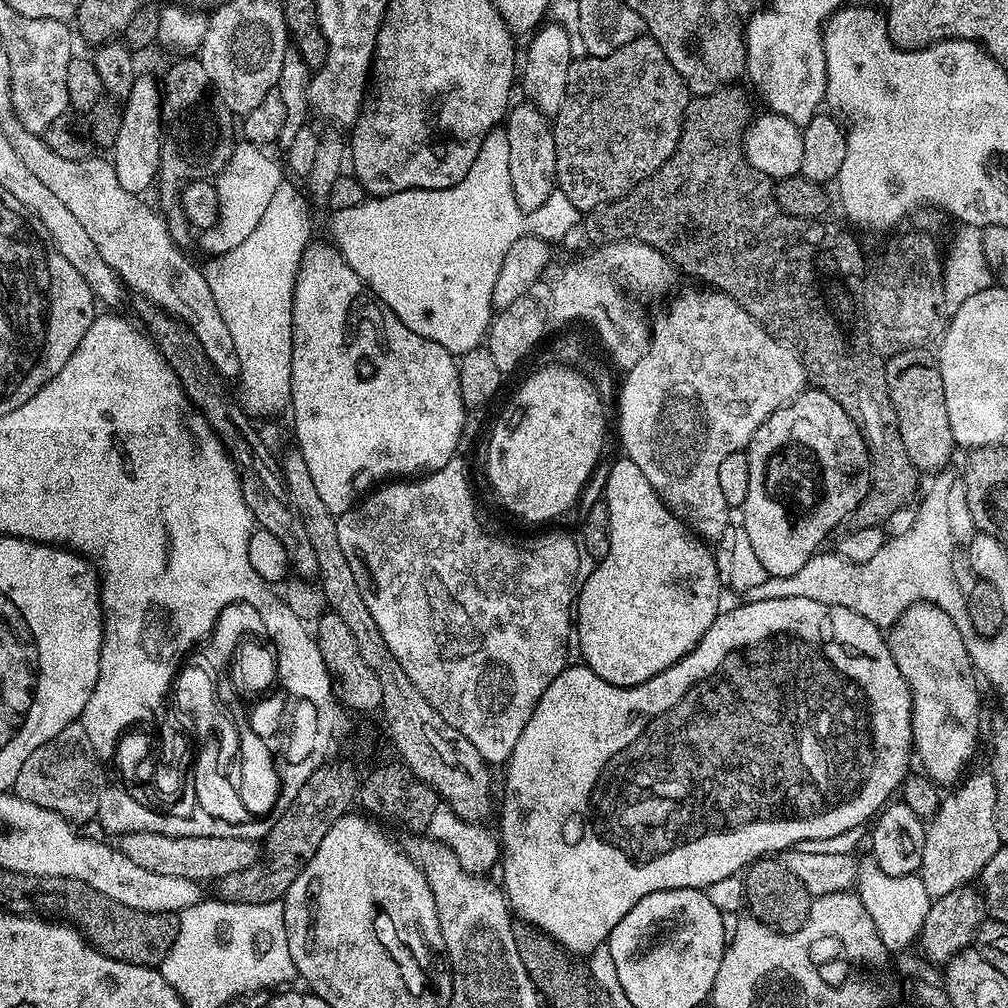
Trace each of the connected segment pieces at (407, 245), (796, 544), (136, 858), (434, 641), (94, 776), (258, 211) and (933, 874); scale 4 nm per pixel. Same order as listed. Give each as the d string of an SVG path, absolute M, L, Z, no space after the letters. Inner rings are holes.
M503 127L493 128L462 182L449 188L411 188L364 201L368 208L380 208L380 232L400 232L400 248L392 244L392 256L384 252L384 260L380 260L380 293L377 298L394 310L398 319L410 326L414 334L438 342L438 346L453 354L481 347L487 337L494 315L494 282L498 282L502 258L506 258L506 250L510 250L510 246L514 246L514 242L526 232L526 213L514 198L510 182L509 154L510 142Z
M805 390L758 426L746 451L750 490L742 509L742 530L768 575L795 574L866 498L872 467L864 436L830 394Z
M127 832L119 837L118 847L130 862L135 862L154 874L171 874L201 882L218 882L230 874L238 874L261 863L262 848L255 840L246 838L198 838L197 836L167 836L153 832Z
M454 458L446 462L437 472L429 472L423 478L411 482L388 482L375 490L369 491L350 511L336 517L338 526L338 543L346 553L346 562L350 562L350 570L358 582L358 590L362 590L362 598L366 601L366 610L374 618L378 630L382 630L382 638L386 638L386 646L394 653L394 658L406 670L406 675L414 686L442 714L442 718L482 758L489 766L507 765L510 754L514 754L514 746L518 738L522 738L522 730L526 730L526 722L530 722L530 714L534 714L534 706L538 706L538 698L546 694L546 686L562 674L569 663L568 638L574 632L574 605L578 591L578 581L581 579L580 560L582 548L575 535L567 536L564 532L544 532L525 544L511 544L508 540L499 540L496 536L487 536L480 532L480 524L476 521L476 504L472 501L472 488L468 485L468 476L464 473L464 460Z
M79 722L66 726L59 734L54 734L26 762L22 762L22 771L16 779L15 795L22 797L26 802L34 802L34 806L42 806L46 810L54 810L60 816L71 820L73 825L83 826L89 820L95 820L98 814L98 802L106 791L106 765L100 755L94 750L90 738L86 735L86 726Z
M247 142L237 143L232 149L232 157L226 162L226 166L215 177L214 183L218 190L220 202L220 220L215 228L199 233L198 244L208 251L209 257L221 256L234 246L246 242L246 237L254 231L254 226L262 222L262 214L266 206L270 206L270 198L274 198L274 190L282 183L280 168L267 156L263 147Z
M991 771L976 772L973 776L965 775L949 792L952 793L949 796L947 793L941 799L938 810L932 815L932 819L927 821L922 846L922 862L918 869L922 886L926 886L926 890L934 898L971 885L979 877L986 862L990 862L990 858L994 858L994 854L1002 847L1001 827L996 822L996 783Z

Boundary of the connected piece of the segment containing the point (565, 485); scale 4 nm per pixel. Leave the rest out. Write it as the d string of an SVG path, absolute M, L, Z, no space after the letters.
M560 364L537 367L537 372L526 377L520 389L509 398L488 440L488 484L501 506L528 524L540 524L562 515L579 498L604 448L606 410L587 375L570 367Z

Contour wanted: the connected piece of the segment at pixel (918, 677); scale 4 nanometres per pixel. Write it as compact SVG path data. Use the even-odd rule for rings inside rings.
M916 605L906 610L898 622L887 629L888 649L898 662L898 670L908 683L912 695L912 747L915 759L920 759L923 775L937 786L952 786L965 775L964 767L976 750L980 738L980 692L976 689L977 673L972 667L972 659L958 634L958 626L935 605Z

